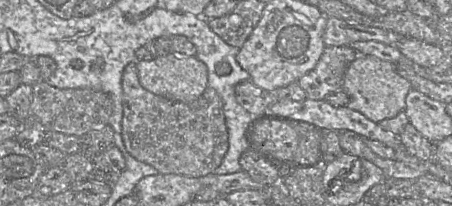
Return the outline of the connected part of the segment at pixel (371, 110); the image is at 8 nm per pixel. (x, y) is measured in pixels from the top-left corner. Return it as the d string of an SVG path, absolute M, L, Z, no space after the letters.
M358 55L348 66L342 84L342 90L348 95L347 106L377 124L405 110L406 97L411 89L410 82L397 73L393 63L371 55Z

